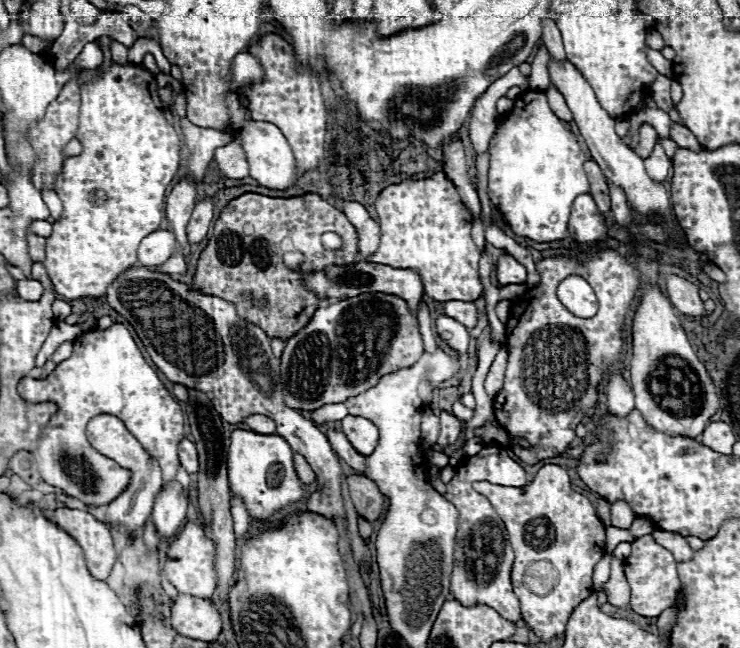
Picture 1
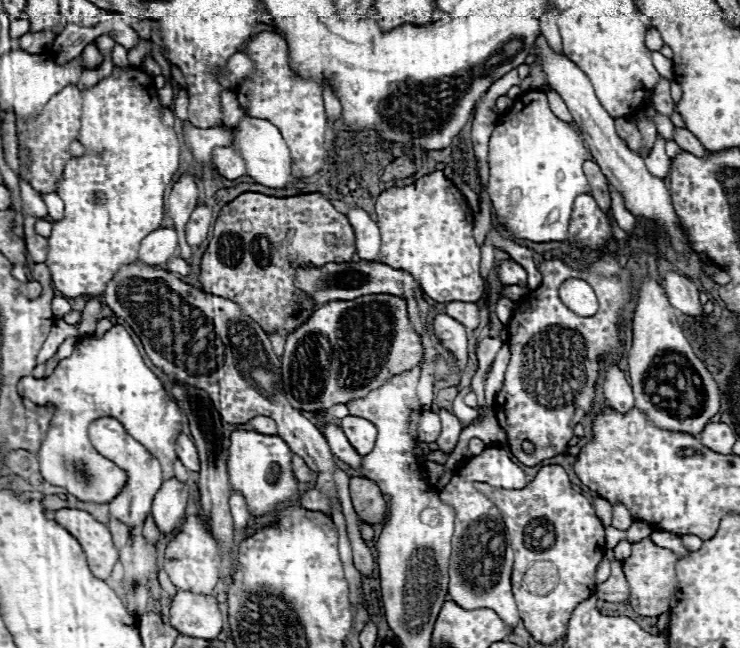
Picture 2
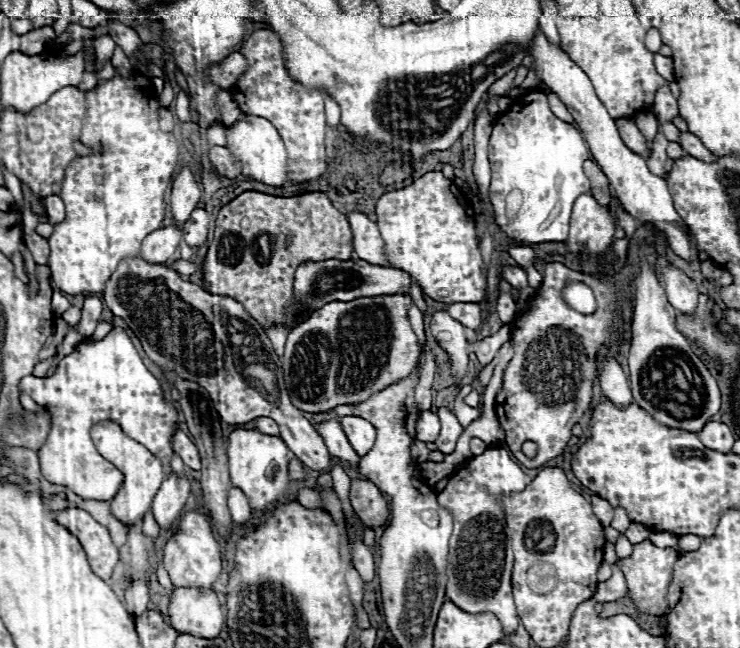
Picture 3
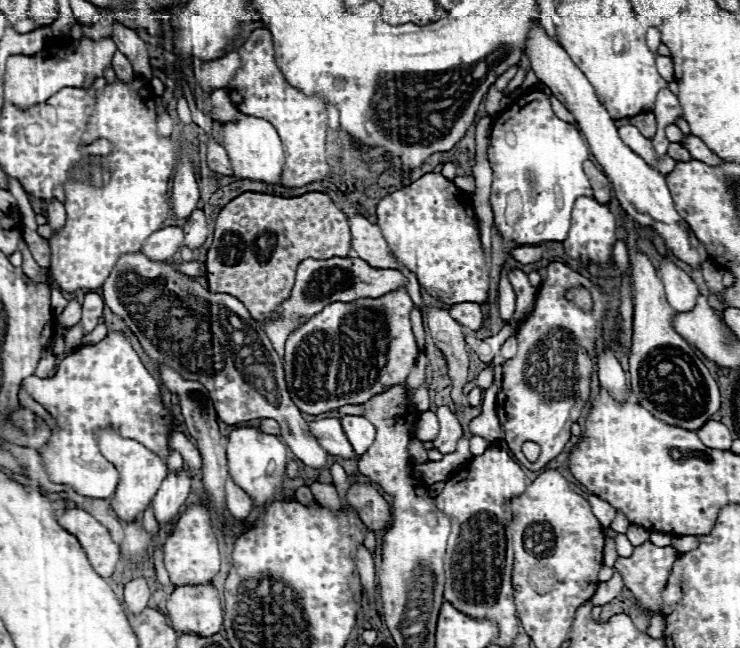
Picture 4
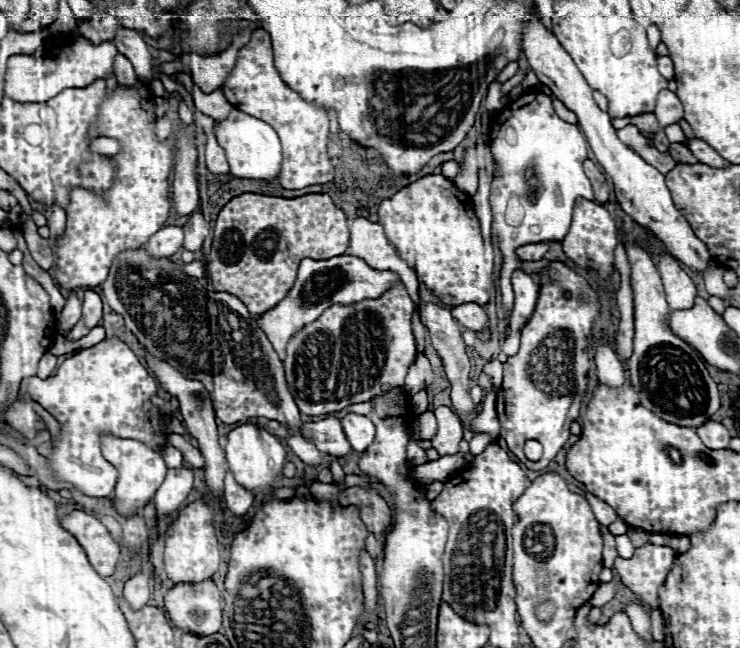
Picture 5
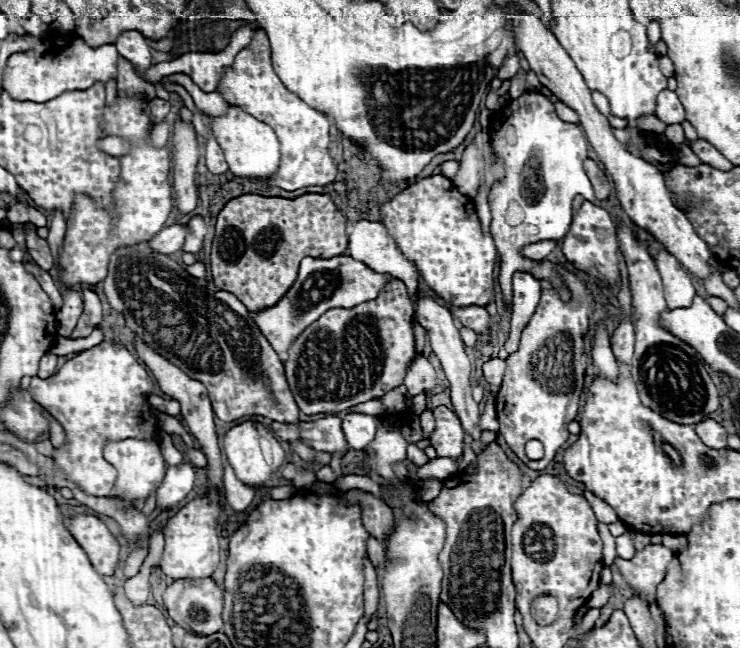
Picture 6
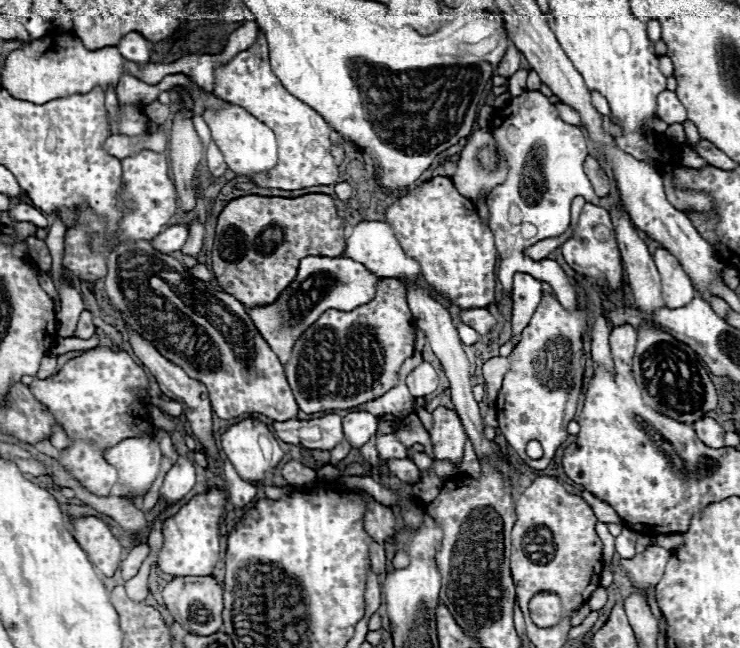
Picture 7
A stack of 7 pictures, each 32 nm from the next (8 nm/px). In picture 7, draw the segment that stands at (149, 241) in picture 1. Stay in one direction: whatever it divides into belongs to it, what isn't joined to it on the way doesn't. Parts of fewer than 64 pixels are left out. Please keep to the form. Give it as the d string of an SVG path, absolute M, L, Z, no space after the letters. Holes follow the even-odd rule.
M174 224L170 228L166 228L164 232L160 232L156 238L152 238L152 246L158 250L158 252L164 252L164 254L172 254L176 250L180 250L184 246L188 238L188 226L184 224Z

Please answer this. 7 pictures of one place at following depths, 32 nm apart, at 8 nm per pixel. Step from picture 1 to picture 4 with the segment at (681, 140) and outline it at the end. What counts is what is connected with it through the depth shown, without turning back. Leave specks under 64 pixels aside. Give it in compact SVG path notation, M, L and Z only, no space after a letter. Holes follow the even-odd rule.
M688 134L688 136L684 136L682 138L682 142L680 142L690 154L692 154L692 158L696 158L696 160L704 160L706 164L720 164L720 158L698 138L698 136L692 136L692 134Z

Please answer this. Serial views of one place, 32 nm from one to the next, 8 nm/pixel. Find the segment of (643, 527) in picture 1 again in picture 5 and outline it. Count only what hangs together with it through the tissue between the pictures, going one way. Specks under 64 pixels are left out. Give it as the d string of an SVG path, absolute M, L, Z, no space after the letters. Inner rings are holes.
M630 526L628 528L628 536L630 536L630 540L632 540L632 544L636 546L636 548L640 548L640 546L644 546L646 542L648 542L648 532L644 532L642 528L636 528L636 526Z

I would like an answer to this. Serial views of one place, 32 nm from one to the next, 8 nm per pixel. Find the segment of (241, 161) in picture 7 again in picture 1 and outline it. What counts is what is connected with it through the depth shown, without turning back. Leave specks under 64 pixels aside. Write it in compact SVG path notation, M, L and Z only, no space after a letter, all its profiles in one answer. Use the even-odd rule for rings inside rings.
M248 120L244 122L244 126L240 128L240 138L242 138L242 146L250 164L250 176L254 180L258 180L260 186L272 188L272 190L286 190L292 188L298 180L298 168L296 168L296 158L292 154L290 144L286 142L284 134L270 122L254 122Z

